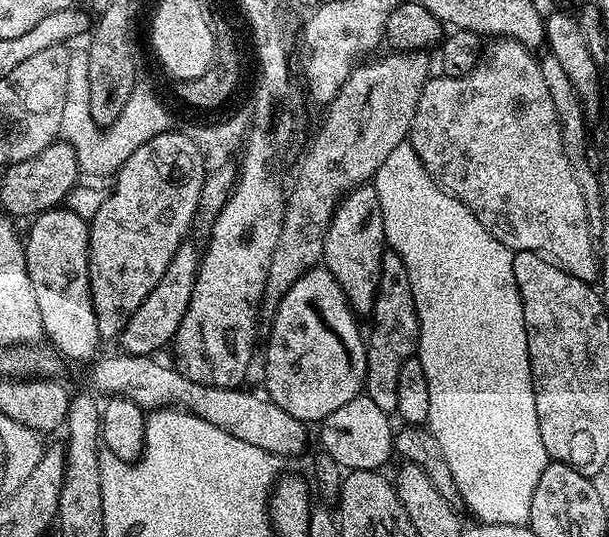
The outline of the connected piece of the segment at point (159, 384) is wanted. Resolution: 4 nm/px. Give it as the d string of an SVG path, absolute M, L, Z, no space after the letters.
M102 354L89 368L90 380L95 388L93 391L102 392L103 397L123 396L136 402L143 410L181 406L185 411L204 418L206 422L220 426L220 430L232 434L232 438L240 438L240 442L252 442L252 446L260 446L260 450L268 450L283 458L298 456L306 448L307 425L276 406L276 402L272 402L265 391L242 392L241 387L219 388L214 382L190 380L177 367L170 365L169 368L154 356Z

